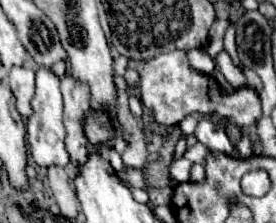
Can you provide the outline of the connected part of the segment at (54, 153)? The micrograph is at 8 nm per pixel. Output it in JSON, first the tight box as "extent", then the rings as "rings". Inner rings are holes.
{"extent":[27,68,69,168],"rings":[[[39,68],[37,74],[37,90],[31,100],[33,116],[27,122],[27,142],[33,160],[41,168],[49,166],[67,166],[69,154],[65,150],[65,126],[63,126],[63,100],[59,92],[59,78],[49,68]]]}

